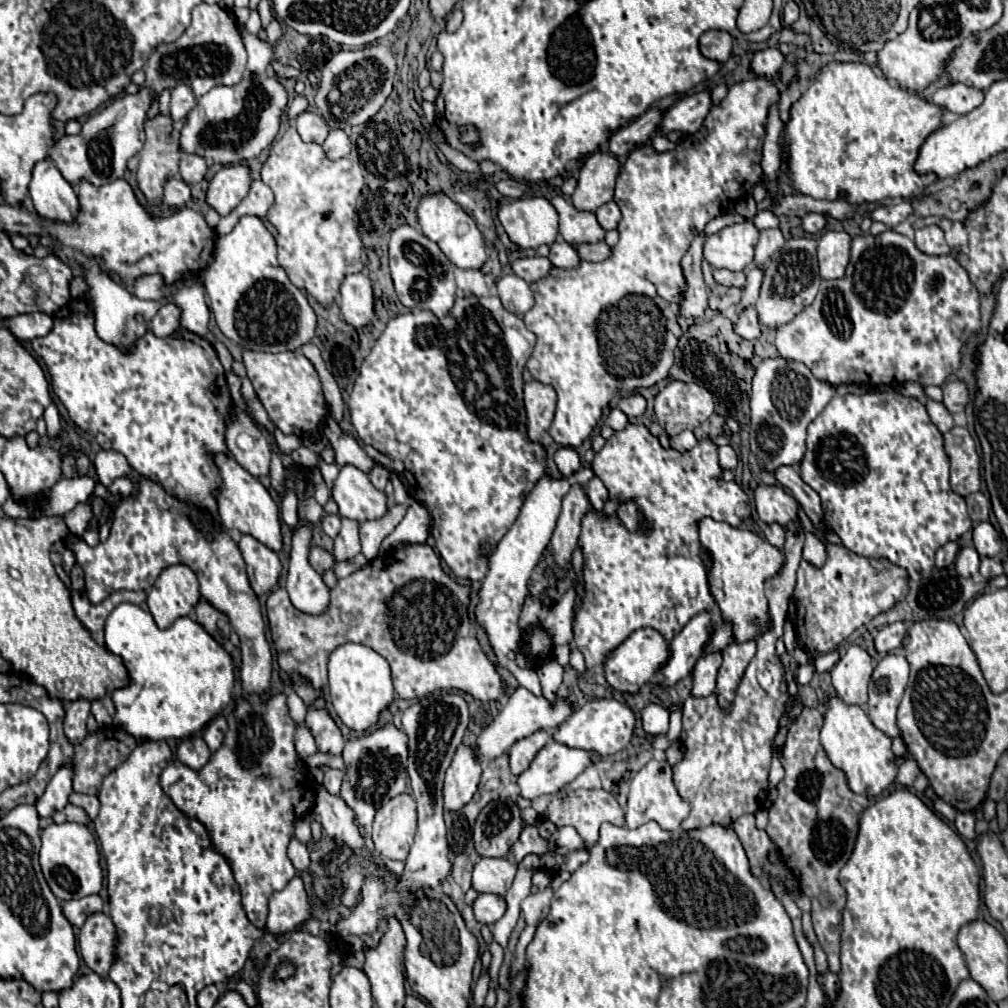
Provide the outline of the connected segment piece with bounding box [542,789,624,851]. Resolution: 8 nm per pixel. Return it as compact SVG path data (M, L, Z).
M568 789L558 793L546 807L542 819L554 823L556 827L564 827L564 825L572 825L578 835L584 841L584 849L588 851L596 841L598 841L598 829L604 821L622 827L624 825L624 811L618 805L618 801L614 799L612 793L604 791L604 789Z

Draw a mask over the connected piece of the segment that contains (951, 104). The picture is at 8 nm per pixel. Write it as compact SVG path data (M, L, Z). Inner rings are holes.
M954 83L954 85L942 87L932 95L932 101L936 105L942 105L956 115L970 113L972 109L976 109L982 103L982 99L984 99L984 93L980 89L968 87L964 83Z

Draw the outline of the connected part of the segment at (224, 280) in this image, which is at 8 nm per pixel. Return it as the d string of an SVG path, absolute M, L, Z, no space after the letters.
M244 215L236 227L216 243L214 257L204 271L208 307L220 331L244 349L252 351L296 351L312 341L316 315L306 295L296 289L276 259L276 239L260 217Z

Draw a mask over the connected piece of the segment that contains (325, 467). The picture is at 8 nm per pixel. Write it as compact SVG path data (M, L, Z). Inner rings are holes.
M320 461L318 467L320 467L322 475L324 475L324 481L326 481L328 489L332 489L332 487L334 487L334 481L336 481L336 477L338 477L338 467L328 465L328 463L324 463L324 461Z

